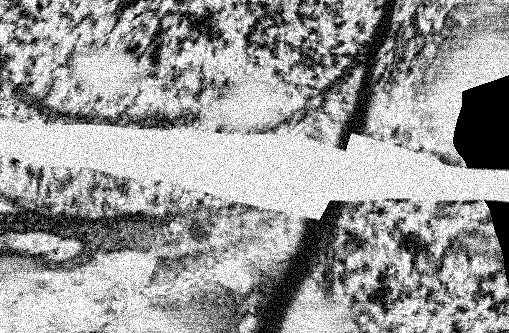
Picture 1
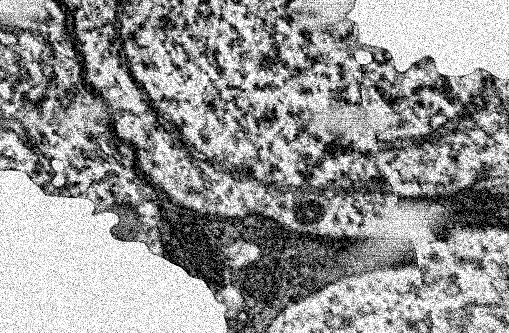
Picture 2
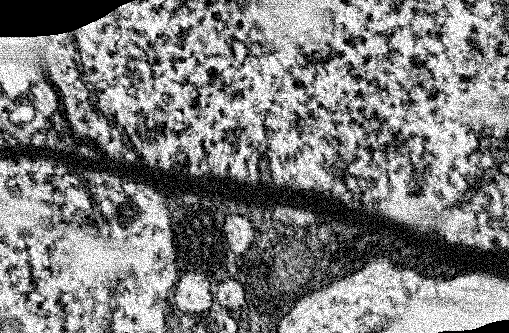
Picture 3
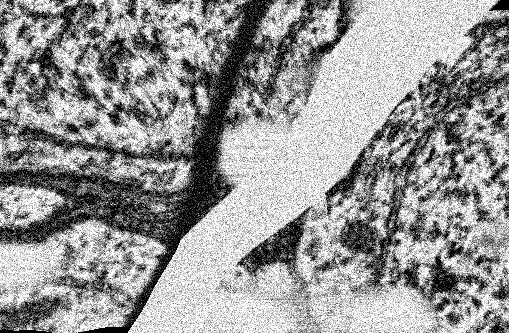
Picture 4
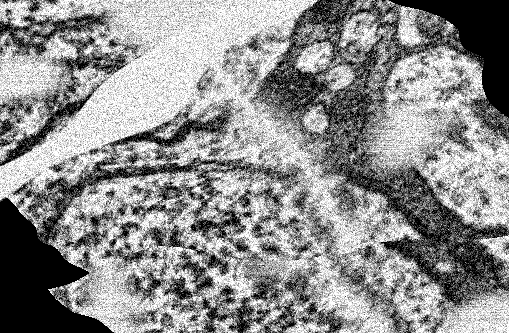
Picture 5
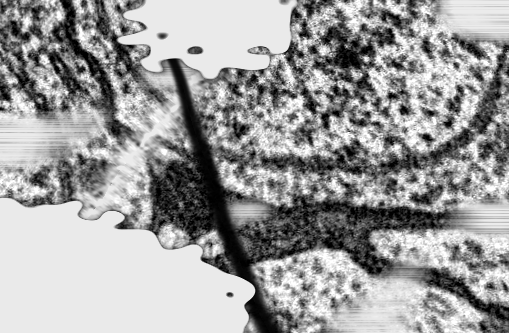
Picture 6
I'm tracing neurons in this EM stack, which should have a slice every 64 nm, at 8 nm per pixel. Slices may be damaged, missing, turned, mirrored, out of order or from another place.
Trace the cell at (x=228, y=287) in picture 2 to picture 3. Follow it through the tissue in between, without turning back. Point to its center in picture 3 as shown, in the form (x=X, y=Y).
(x=231, y=295)

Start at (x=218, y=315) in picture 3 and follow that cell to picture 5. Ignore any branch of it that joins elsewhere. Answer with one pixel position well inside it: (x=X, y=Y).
(x=357, y=40)

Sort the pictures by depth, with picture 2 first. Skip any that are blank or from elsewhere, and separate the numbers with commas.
2, 5, 1, 6, 4, 3

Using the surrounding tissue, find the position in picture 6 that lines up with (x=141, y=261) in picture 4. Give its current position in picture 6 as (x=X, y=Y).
(x=271, y=289)

